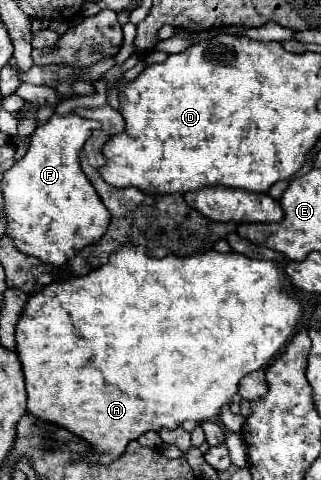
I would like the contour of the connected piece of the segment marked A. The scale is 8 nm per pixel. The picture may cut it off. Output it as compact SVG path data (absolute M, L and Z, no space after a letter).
M124 244L116 252L110 254L108 264L92 270L86 276L80 278L68 278L68 280L54 280L36 294L28 296L28 302L20 314L20 320L16 324L16 352L22 362L24 378L26 378L26 392L28 392L28 412L36 416L38 420L58 424L66 430L70 430L74 436L86 440L90 444L90 452L86 460L92 460L96 464L110 464L112 460L120 458L128 446L128 442L136 440L148 430L160 432L162 428L174 430L184 420L196 420L204 422L220 414L220 408L230 402L230 398L238 392L238 382L258 368L264 368L290 340L290 332L296 328L302 306L296 298L296 288L284 290L284 278L282 278L284 264L268 262L268 260L256 260L248 258L244 254L220 254L216 250L190 256L190 258L176 258L176 256L164 256L164 258L150 258L146 256L146 248L142 246L130 246Z

